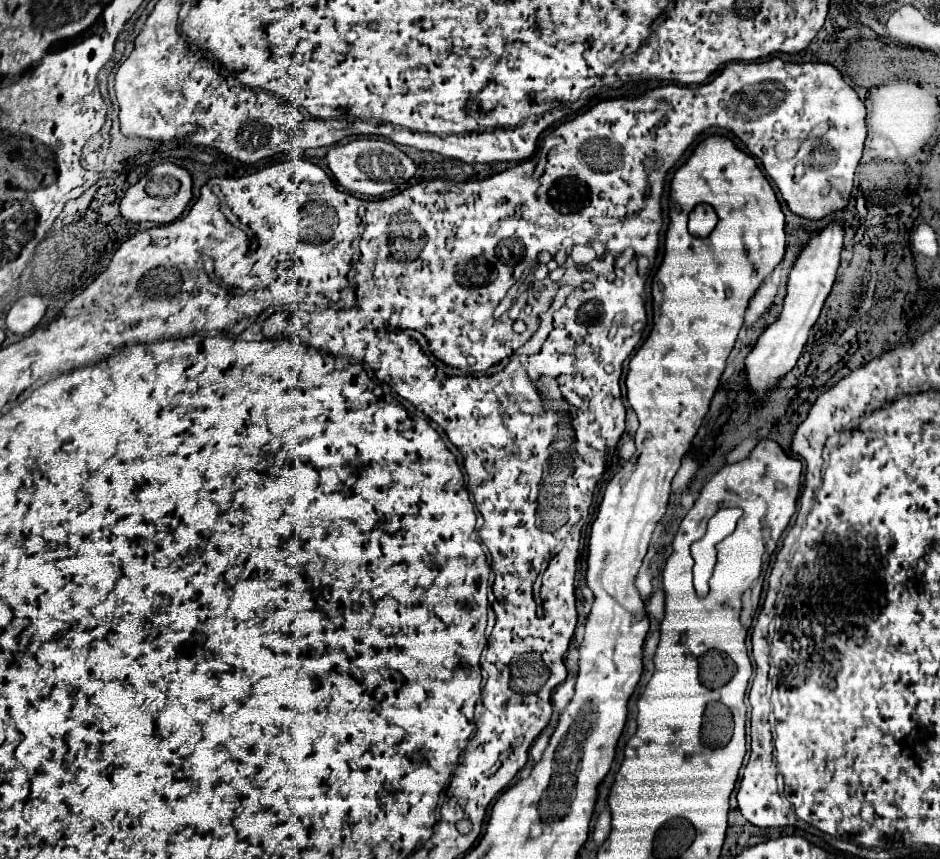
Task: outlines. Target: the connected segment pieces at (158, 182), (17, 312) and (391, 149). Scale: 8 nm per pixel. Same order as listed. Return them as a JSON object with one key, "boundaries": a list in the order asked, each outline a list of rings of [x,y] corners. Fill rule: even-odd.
{"boundaries":[[[[162,162],[148,170],[134,186],[130,186],[120,202],[120,214],[130,222],[156,222],[156,224],[170,224],[184,212],[186,204],[192,200],[192,178],[190,174],[172,164]]],[[[38,294],[22,296],[8,310],[6,326],[14,334],[26,334],[42,320],[44,312],[46,312],[46,304],[44,304],[42,296],[38,296]]],[[[356,138],[348,144],[336,144],[328,150],[326,162],[340,188],[370,198],[378,198],[388,192],[406,188],[408,180],[414,176],[416,170],[414,162],[404,152],[400,152],[394,142],[380,138]]]]}

